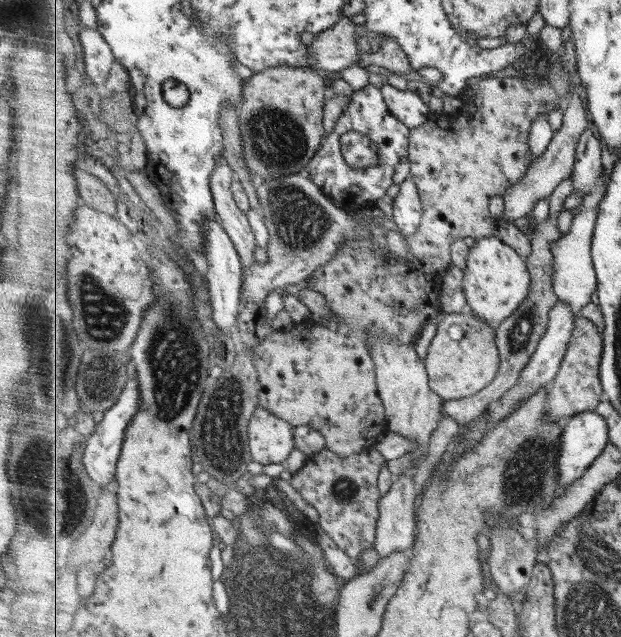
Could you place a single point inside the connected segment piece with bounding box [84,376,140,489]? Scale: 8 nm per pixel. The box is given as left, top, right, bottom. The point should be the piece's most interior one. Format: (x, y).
(105, 440)

